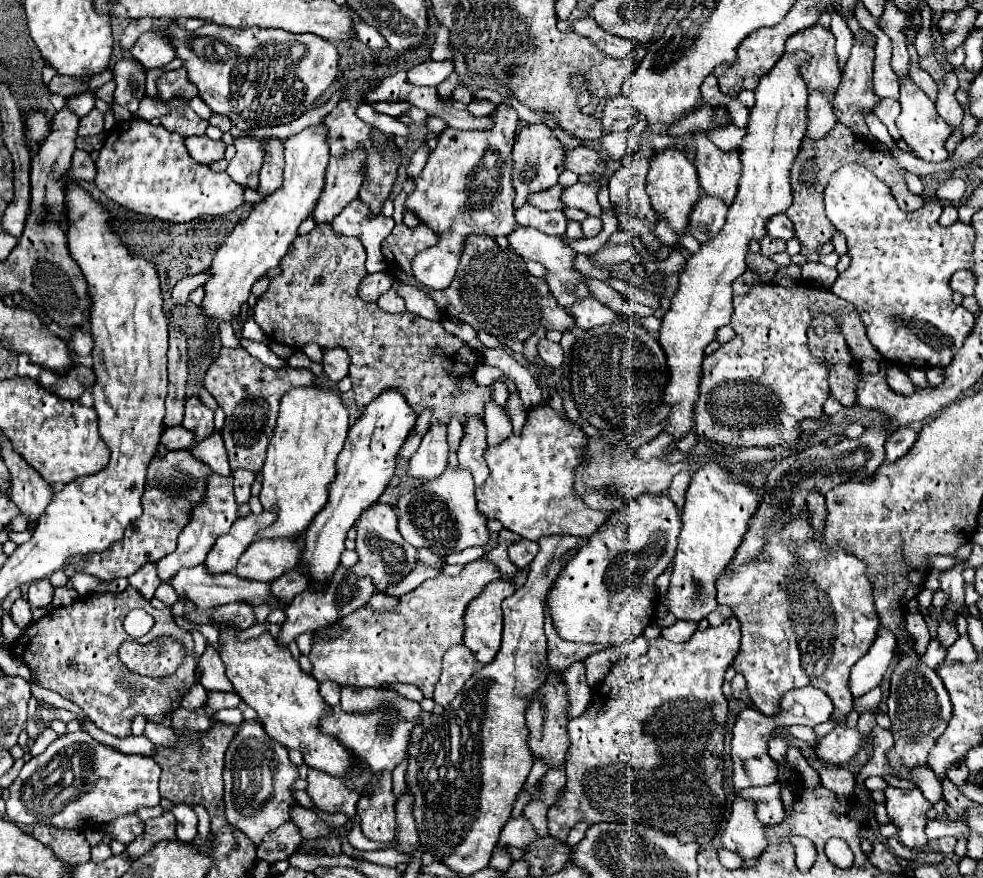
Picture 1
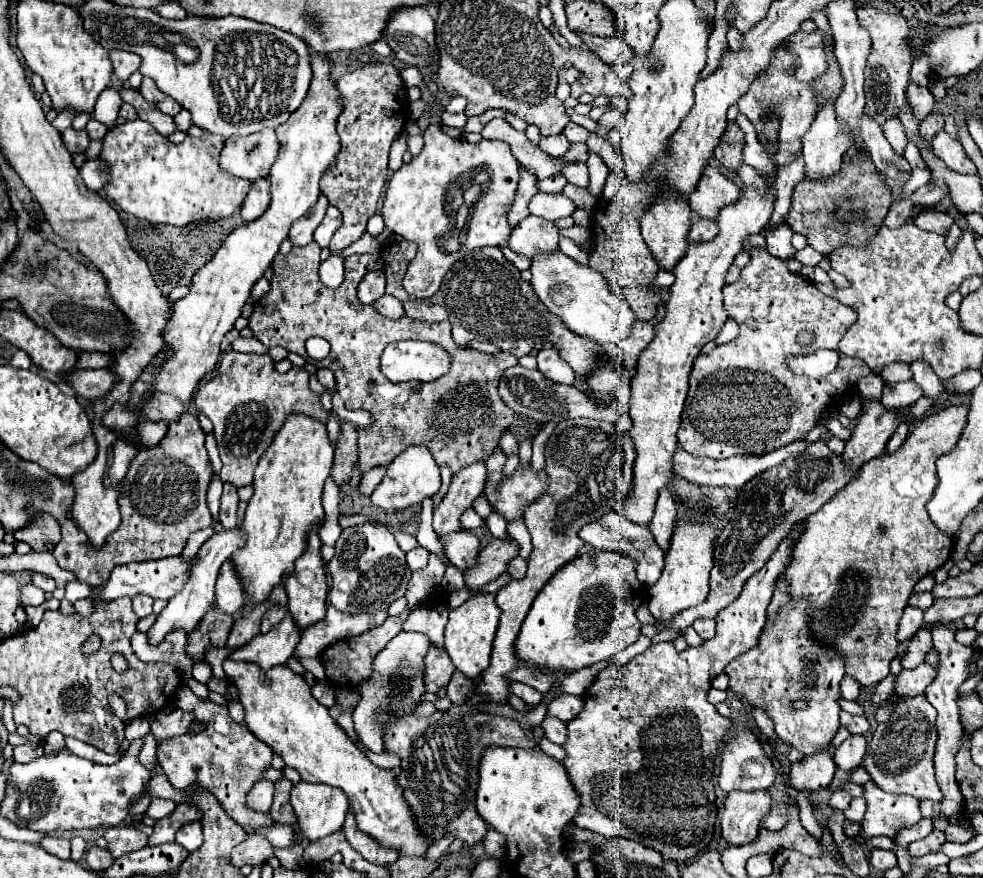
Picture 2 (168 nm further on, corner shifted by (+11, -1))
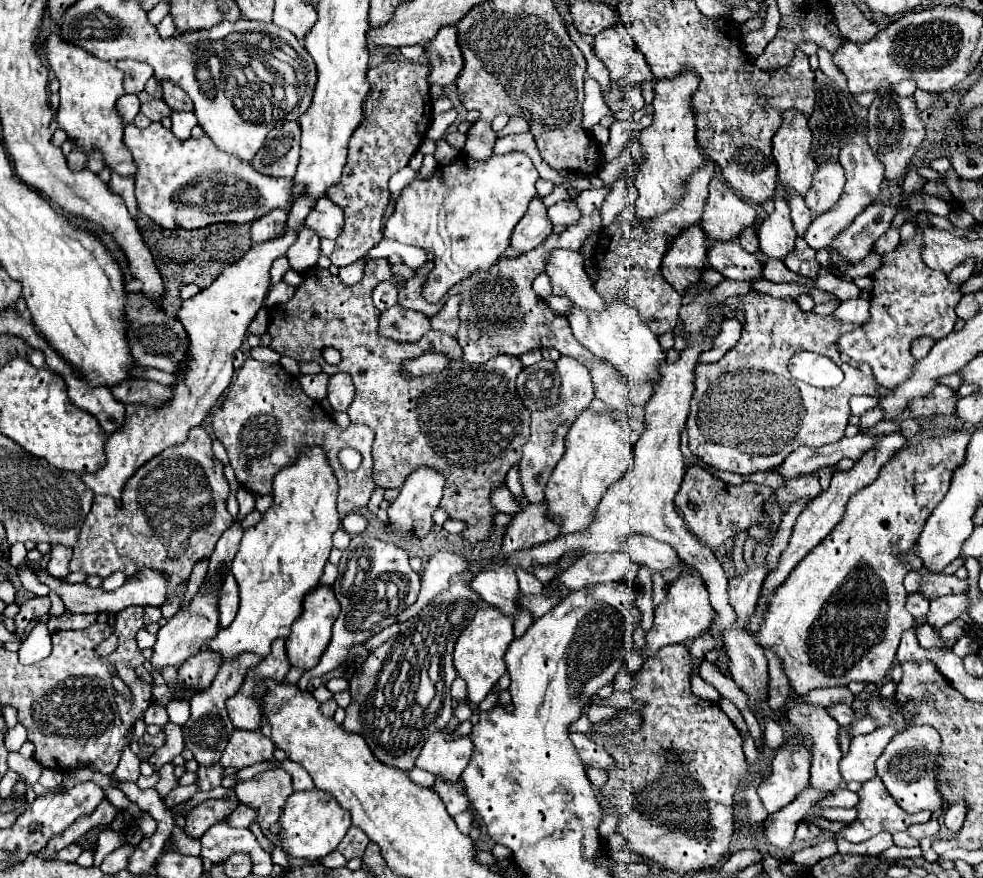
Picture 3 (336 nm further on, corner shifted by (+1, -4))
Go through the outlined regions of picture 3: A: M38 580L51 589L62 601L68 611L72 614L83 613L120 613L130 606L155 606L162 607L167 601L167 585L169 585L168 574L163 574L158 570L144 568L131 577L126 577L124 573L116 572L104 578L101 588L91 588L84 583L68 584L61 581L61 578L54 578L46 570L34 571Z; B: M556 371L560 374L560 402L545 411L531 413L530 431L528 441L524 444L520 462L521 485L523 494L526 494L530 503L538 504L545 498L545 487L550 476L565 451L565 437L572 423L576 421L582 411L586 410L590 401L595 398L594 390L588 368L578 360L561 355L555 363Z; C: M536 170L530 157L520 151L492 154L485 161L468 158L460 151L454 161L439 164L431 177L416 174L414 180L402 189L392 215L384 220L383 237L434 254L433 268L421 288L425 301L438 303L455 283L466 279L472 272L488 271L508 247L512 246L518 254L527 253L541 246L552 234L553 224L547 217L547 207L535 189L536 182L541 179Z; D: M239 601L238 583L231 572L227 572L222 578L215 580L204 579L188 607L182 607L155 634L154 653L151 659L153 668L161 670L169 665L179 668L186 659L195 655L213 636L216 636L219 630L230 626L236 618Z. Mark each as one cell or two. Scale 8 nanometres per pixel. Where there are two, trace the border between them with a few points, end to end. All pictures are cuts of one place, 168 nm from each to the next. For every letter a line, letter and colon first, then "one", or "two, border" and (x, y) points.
A: two, border (127, 578), (114, 590), (106, 591), (100, 588)
B: one
C: two, border (536, 196), (528, 203), (523, 217), (513, 227), (510, 237), (511, 245)
D: two, border (222, 578), (223, 583), (219, 590), (219, 600), (216, 605), (218, 625), (222, 628)

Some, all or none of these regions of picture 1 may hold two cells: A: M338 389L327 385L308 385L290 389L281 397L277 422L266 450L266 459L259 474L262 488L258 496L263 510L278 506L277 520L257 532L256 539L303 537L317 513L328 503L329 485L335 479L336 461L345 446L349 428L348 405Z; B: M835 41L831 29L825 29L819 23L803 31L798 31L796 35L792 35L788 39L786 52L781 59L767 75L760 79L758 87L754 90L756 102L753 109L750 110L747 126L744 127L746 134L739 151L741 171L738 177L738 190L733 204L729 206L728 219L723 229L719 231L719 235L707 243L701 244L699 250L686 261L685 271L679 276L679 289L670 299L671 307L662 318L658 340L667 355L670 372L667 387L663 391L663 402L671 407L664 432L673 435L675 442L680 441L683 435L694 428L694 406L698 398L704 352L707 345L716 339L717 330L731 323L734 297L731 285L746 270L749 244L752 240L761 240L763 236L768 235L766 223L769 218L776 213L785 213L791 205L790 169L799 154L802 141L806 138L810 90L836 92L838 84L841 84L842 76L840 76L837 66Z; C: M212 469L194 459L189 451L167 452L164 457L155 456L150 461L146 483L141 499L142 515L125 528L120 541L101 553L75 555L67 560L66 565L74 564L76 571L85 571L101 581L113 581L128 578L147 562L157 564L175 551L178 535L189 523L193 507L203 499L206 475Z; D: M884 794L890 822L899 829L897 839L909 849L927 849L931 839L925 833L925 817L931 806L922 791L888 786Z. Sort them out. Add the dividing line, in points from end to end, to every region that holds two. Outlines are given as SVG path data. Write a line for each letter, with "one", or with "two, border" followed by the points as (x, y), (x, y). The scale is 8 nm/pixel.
A: one
B: two, border (786, 52), (801, 49), (810, 54), (809, 60), (801, 68), (802, 76), (810, 89)
C: one
D: one

